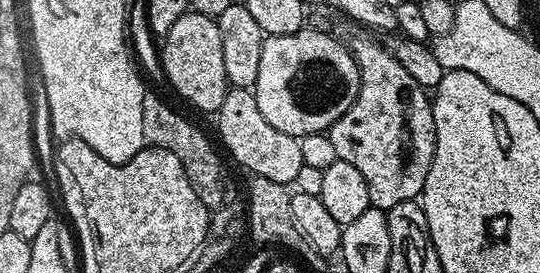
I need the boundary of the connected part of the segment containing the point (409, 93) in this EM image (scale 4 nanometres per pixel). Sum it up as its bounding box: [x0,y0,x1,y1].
[327,33,435,213]

